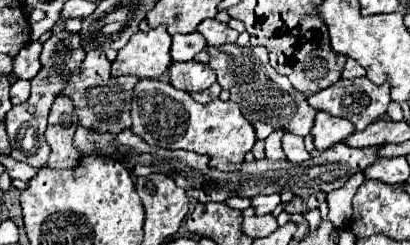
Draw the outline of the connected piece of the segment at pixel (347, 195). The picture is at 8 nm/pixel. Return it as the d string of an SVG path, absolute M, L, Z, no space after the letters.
M358 172L354 176L350 176L342 188L328 194L328 204L330 204L328 218L332 220L332 224L336 228L348 226L348 220L352 216L352 196L362 186L362 182L364 182L364 174Z

